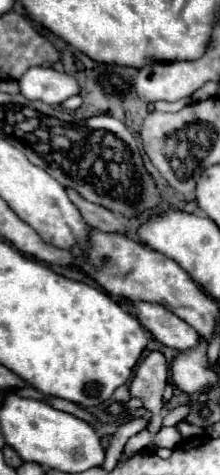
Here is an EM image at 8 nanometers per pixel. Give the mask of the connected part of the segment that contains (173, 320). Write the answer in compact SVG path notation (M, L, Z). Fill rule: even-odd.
M134 303L140 323L166 347L190 351L198 347L200 335L186 321L156 303Z

